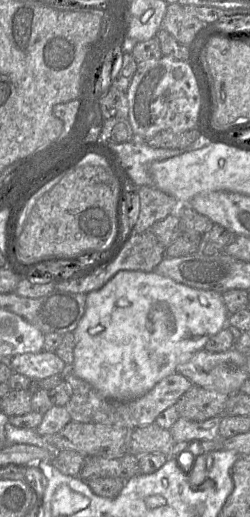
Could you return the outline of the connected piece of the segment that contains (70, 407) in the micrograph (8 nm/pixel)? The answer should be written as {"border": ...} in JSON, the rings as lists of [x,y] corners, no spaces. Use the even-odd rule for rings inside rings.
{"border":[[[72,365],[66,368],[63,380],[71,388],[70,399],[65,405],[71,416],[71,421],[79,423],[104,423],[129,429],[154,423],[155,419],[165,409],[174,406],[179,398],[194,385],[185,376],[175,372],[160,380],[144,395],[128,401],[117,401],[103,396],[89,382],[75,376],[72,372]]]}

